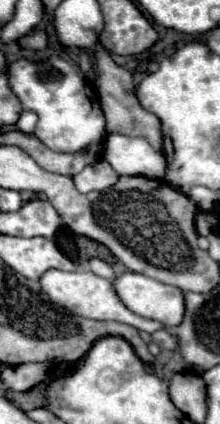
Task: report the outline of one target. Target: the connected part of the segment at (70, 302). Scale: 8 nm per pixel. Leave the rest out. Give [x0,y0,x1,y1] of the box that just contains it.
[39,269,165,333]

